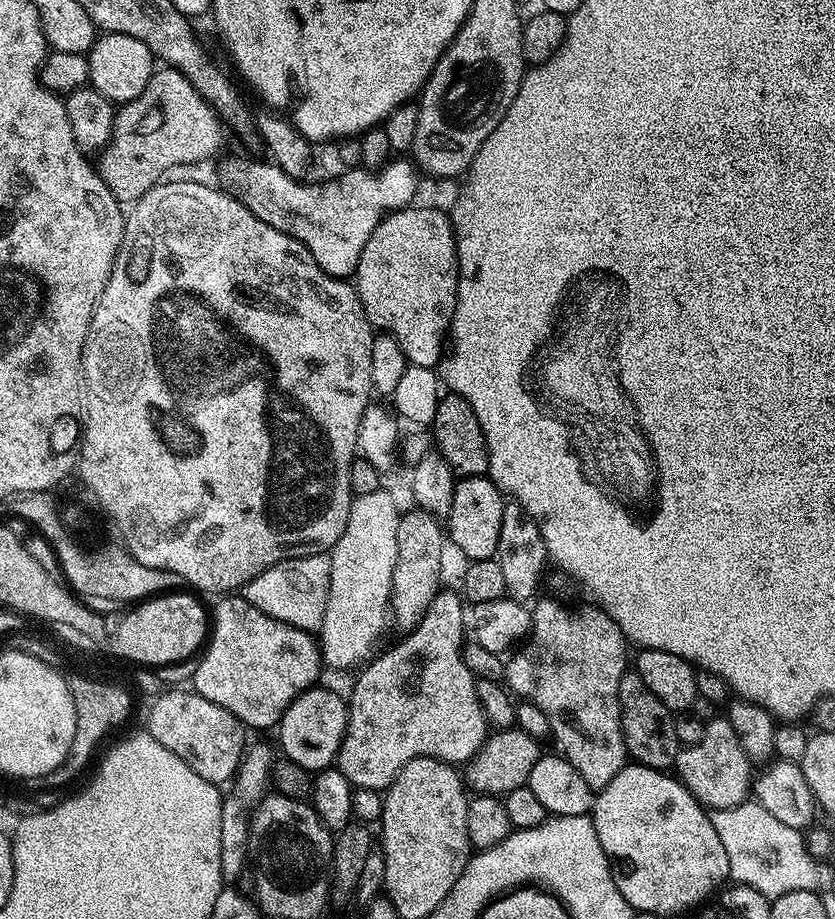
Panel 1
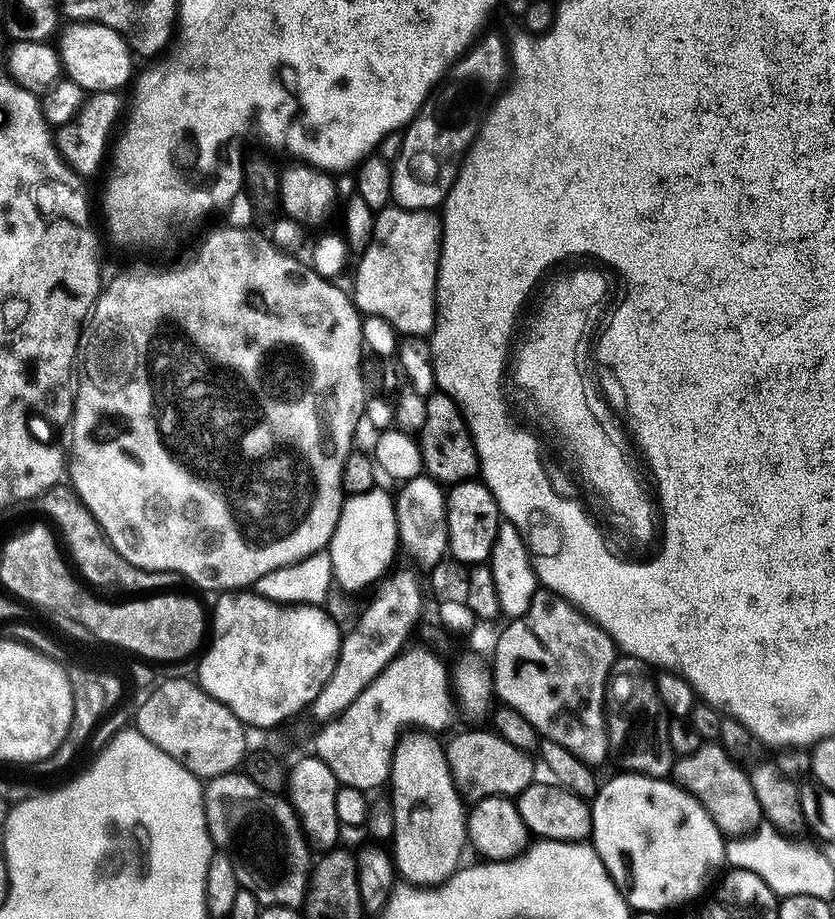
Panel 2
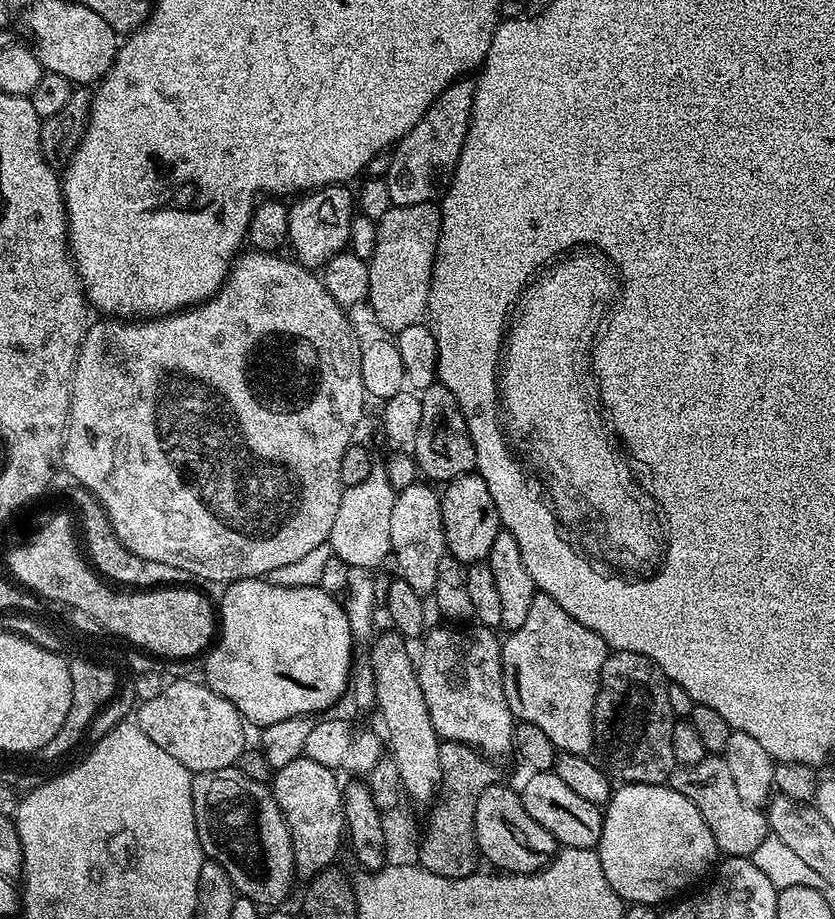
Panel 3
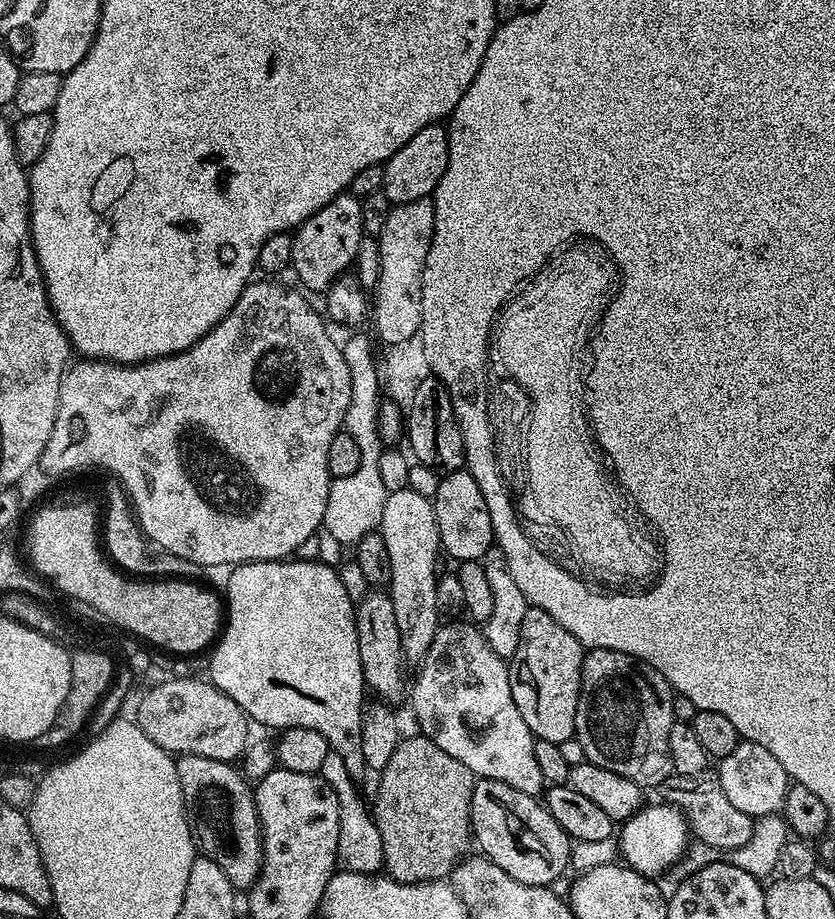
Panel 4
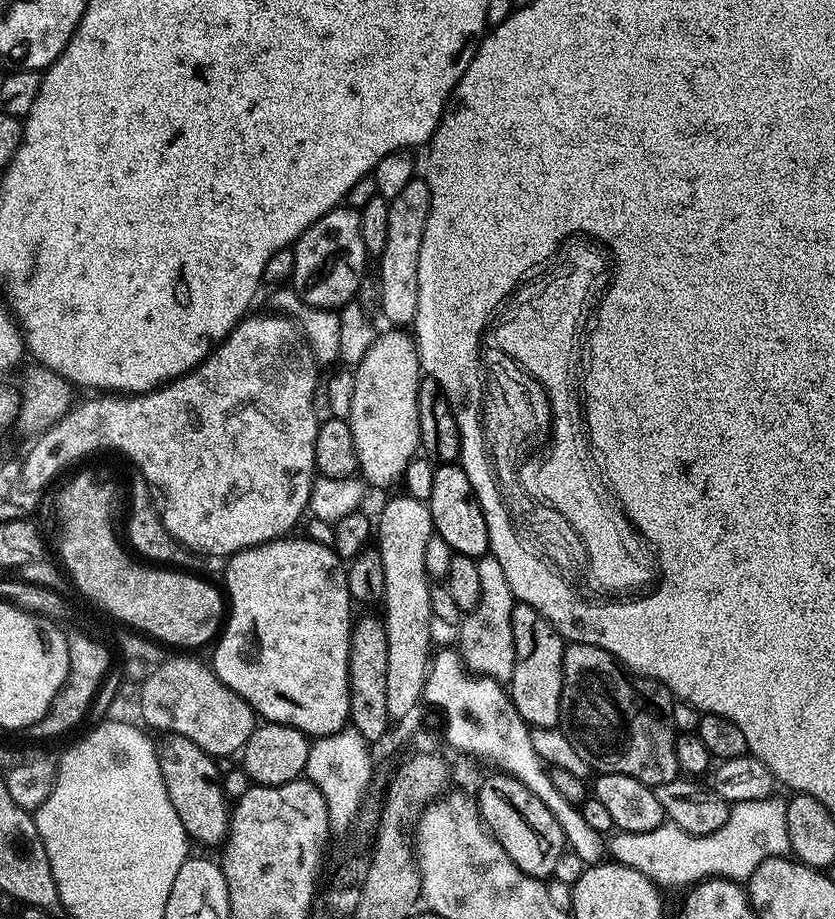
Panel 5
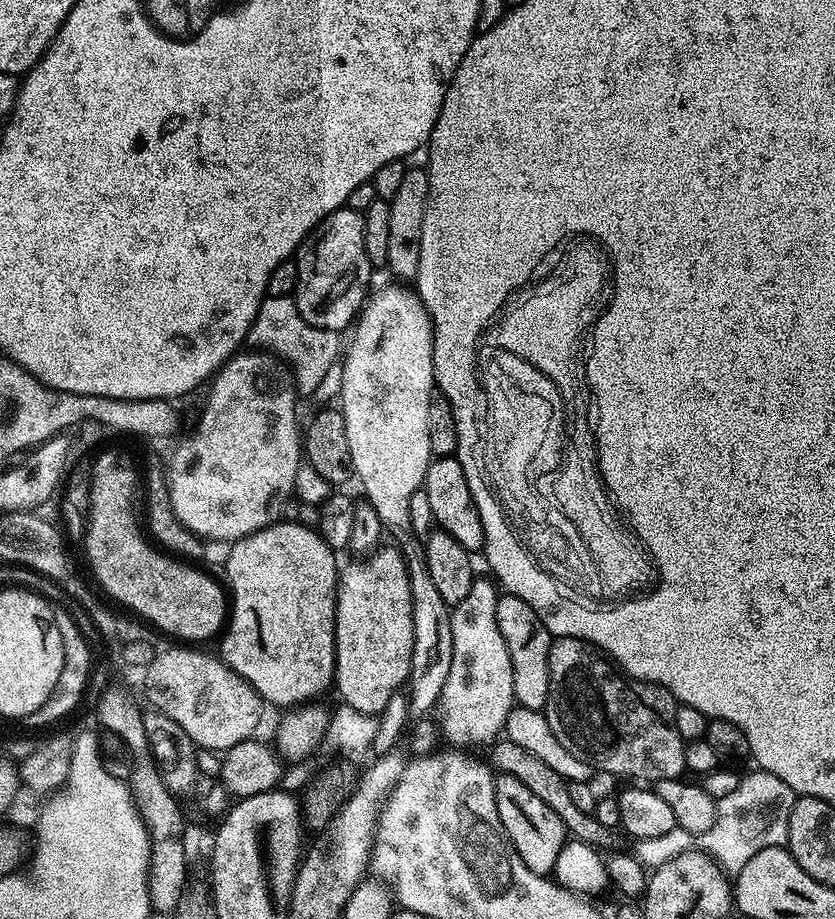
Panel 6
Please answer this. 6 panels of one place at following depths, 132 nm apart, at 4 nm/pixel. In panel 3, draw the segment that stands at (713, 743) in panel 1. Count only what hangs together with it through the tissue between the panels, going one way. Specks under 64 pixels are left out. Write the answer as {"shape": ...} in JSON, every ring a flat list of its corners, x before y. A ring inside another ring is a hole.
{"shape":[[708,754,702,762,676,767,667,783,698,808,713,835,715,847,721,853,724,851,725,857,750,858,770,835,767,815,760,808,742,802,738,789,734,787,734,778,730,775,730,766,726,766,719,755]]}

